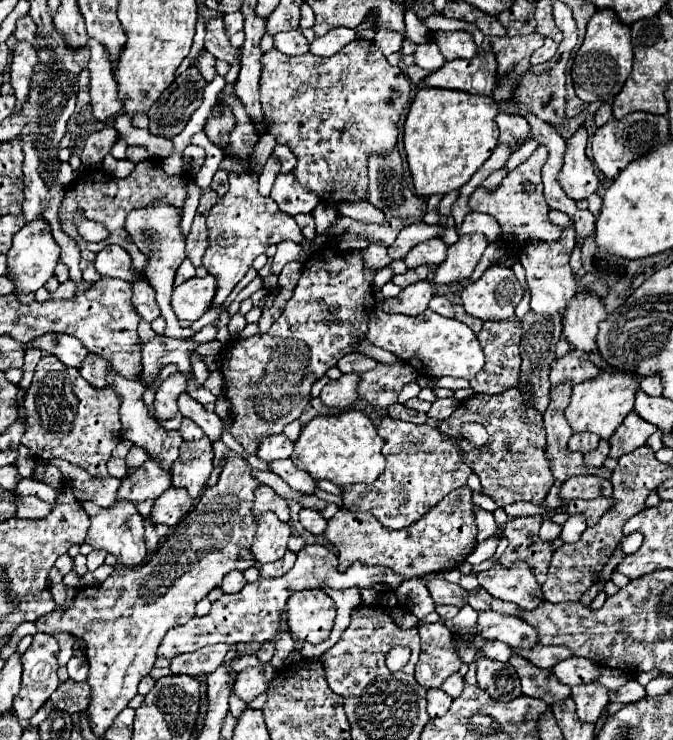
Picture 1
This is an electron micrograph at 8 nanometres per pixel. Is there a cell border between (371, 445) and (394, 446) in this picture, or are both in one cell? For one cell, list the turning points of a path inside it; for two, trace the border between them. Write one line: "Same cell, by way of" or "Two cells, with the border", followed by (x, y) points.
Two cells, with the border (341, 487), (358, 483), (371, 485), (385, 471), (386, 458), (382, 453), (384, 442), (379, 436), (377, 424)

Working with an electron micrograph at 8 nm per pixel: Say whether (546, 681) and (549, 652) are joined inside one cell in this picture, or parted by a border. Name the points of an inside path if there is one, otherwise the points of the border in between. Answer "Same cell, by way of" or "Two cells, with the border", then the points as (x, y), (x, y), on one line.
Two cells, with the border (513, 654), (518, 654), (519, 656), (526, 658), (529, 662), (531, 662), (531, 664), (534, 664), (535, 666), (553, 669)

